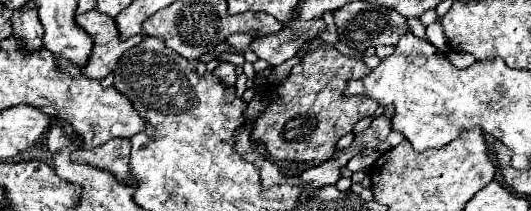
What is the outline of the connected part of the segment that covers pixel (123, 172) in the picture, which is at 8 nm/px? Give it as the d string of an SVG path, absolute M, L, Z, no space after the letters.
M113 139L113 141L107 141L105 145L99 145L89 151L87 149L75 151L73 161L111 171L119 181L127 181L127 177L129 177L129 151L131 151L129 139Z

